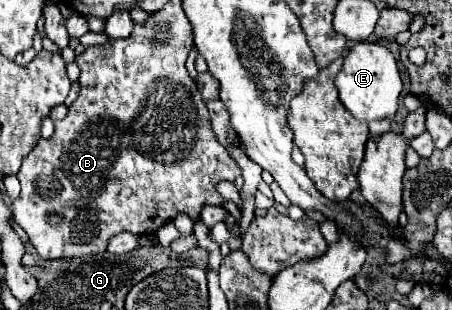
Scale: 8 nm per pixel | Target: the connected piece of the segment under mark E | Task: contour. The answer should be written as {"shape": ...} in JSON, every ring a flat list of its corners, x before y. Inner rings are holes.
{"shape":[[356,43,350,53,344,59,344,65,340,73,334,79,334,85,338,89,338,97,342,105,358,119,358,121,374,121,388,117,394,119,394,113,398,111,398,101,402,93,402,81,398,73,398,65,394,55,380,43]]}

